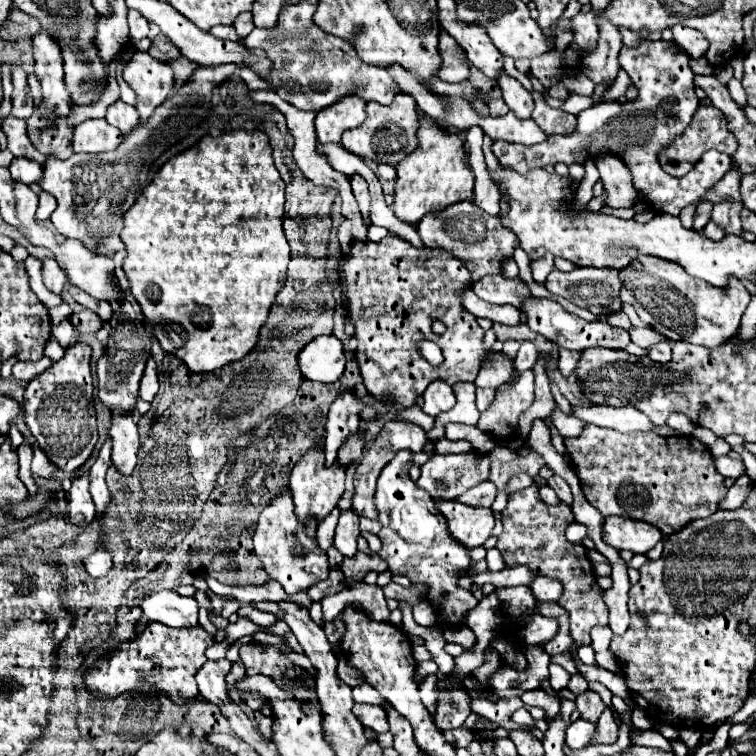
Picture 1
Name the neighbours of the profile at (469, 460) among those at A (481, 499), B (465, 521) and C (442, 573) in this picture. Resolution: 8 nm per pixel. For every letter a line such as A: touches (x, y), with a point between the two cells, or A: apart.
A: touches (471, 487)
B: touches (446, 499)
C: touches (425, 491)

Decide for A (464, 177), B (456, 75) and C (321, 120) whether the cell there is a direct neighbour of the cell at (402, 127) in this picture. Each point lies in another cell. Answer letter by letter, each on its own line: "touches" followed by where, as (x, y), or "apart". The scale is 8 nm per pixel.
A: touches (416, 144)
B: apart
C: touches (357, 125)

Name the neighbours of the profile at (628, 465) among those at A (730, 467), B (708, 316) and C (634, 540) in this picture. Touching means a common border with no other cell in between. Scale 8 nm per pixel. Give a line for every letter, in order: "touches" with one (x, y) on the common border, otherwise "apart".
A: touches (718, 472)
B: apart
C: touches (636, 519)

